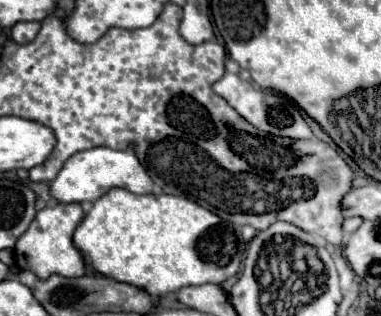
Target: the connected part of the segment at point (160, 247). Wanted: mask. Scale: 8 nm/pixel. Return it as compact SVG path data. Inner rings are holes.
M113 187L103 197L99 197L93 203L93 209L83 217L79 227L73 235L75 247L85 255L89 265L103 273L105 277L111 277L115 281L123 281L141 289L147 289L153 297L169 295L185 285L203 285L203 283L221 283L229 277L235 277L243 251L245 241L241 237L239 227L231 225L209 209L203 209L199 203L179 197L179 195L135 195L127 189Z

